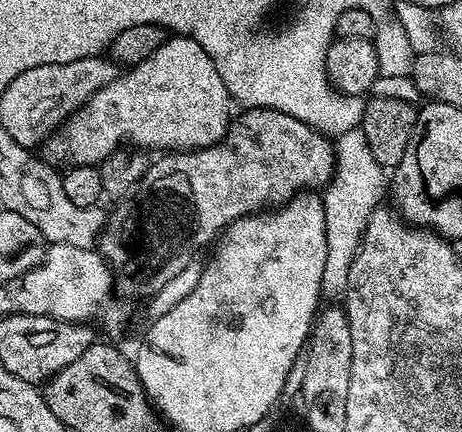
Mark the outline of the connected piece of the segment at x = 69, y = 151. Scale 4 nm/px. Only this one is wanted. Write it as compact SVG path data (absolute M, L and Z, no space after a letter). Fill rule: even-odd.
M175 34L152 53L146 61L123 70L118 78L100 89L79 111L74 112L60 130L44 144L44 158L58 169L101 165L113 151L129 145L150 153L177 153L198 151L201 147L216 145L230 130L232 100L212 57L189 34Z

